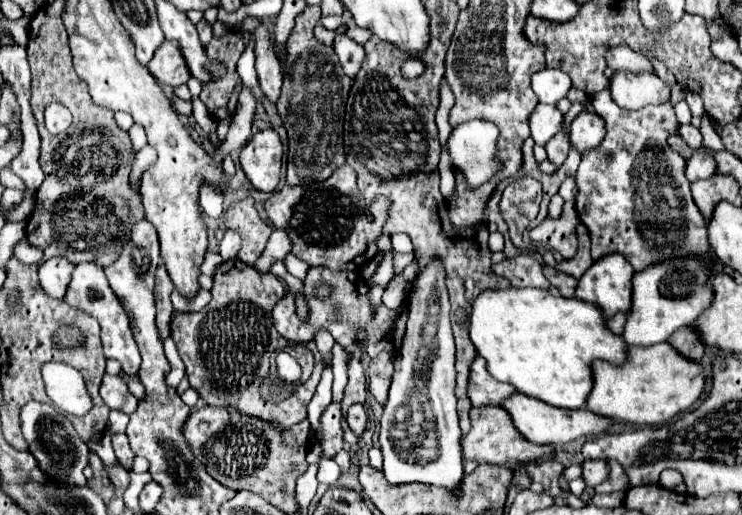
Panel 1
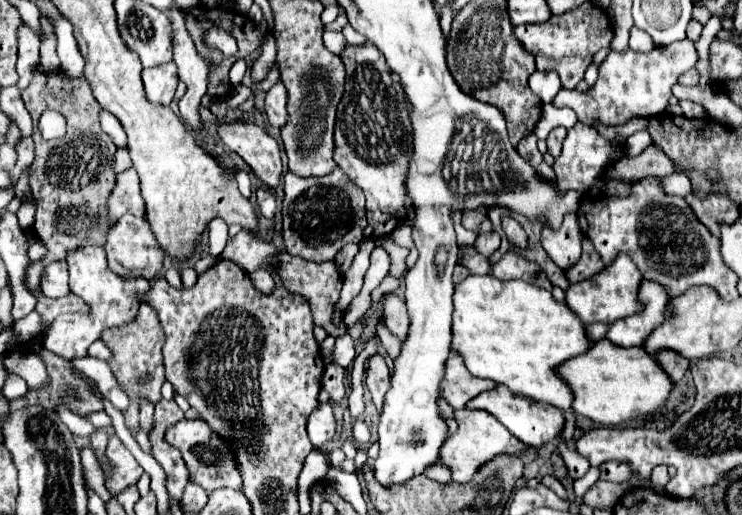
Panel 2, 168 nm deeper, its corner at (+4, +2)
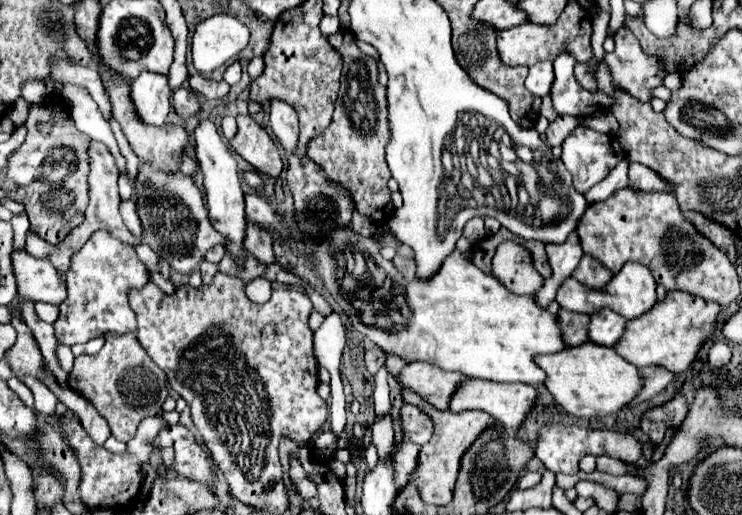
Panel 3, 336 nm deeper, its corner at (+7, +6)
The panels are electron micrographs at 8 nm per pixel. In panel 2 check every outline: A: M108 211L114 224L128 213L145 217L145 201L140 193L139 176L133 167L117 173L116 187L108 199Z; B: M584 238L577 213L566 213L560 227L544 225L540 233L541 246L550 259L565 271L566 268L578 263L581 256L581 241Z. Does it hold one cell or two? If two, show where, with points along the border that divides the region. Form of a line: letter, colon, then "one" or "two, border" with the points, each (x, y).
A: one
B: one

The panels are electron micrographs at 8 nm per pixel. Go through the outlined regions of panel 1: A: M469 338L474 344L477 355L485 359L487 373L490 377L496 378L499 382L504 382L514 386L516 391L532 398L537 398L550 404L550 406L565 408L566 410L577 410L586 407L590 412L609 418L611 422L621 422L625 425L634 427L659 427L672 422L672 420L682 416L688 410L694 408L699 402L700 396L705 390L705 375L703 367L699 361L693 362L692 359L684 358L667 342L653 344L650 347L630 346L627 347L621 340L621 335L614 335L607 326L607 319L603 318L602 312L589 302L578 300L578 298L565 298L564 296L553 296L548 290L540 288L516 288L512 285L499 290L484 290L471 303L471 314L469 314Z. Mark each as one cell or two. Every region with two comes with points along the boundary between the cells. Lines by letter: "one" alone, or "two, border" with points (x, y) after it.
A: two, border (627, 347), (622, 363), (601, 358), (591, 362), (592, 384), (585, 406)

